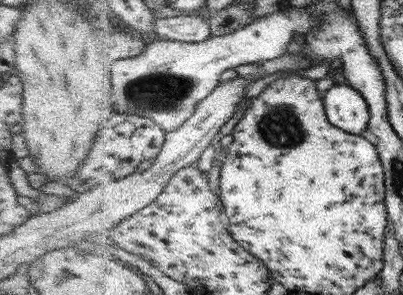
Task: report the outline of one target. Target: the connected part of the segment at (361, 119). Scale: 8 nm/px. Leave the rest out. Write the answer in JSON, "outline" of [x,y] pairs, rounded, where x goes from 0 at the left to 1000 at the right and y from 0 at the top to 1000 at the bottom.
{"outline":[[[834,285],[806,308],[809,373],[826,424],[861,451],[896,454],[911,437],[918,383],[908,332],[888,305],[859,285]]]}

